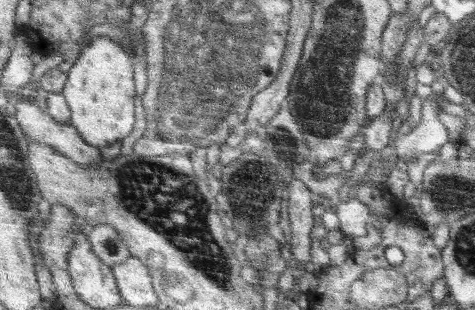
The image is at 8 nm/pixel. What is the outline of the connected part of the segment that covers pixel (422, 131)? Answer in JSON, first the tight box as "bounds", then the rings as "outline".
{"bounds":[396,103,449,165],"outline":[[[426,103],[422,119],[406,135],[396,140],[396,151],[402,165],[422,154],[432,154],[449,141],[449,131],[438,119],[437,109],[433,103]]]}

